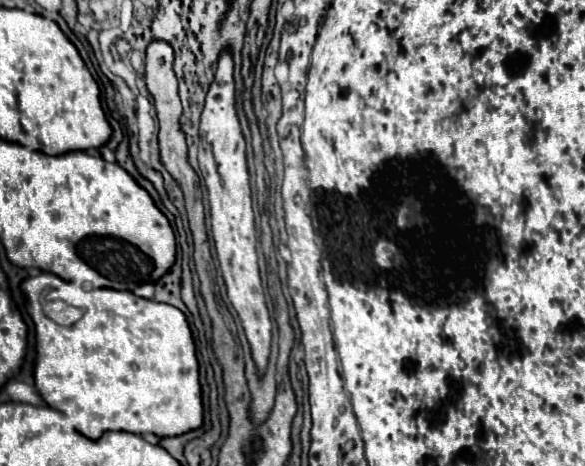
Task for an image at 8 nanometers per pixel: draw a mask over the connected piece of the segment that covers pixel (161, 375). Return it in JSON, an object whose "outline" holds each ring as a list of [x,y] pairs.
{"outline":[[[29,277],[23,281],[21,285],[23,295],[27,297],[27,311],[35,323],[35,363],[33,363],[33,379],[35,379],[35,387],[39,391],[39,395],[43,397],[43,401],[65,413],[71,423],[75,425],[75,429],[79,433],[83,433],[89,439],[99,439],[105,431],[129,431],[129,433],[153,433],[157,437],[171,437],[171,435],[181,435],[187,433],[191,429],[201,427],[203,423],[203,405],[201,405],[201,385],[199,385],[199,363],[195,357],[195,345],[193,345],[193,337],[191,337],[191,329],[187,325],[185,315],[175,309],[173,305],[167,303],[157,303],[153,299],[141,299],[135,297],[129,291],[115,291],[115,289],[97,289],[89,293],[89,301],[85,307],[85,315],[71,327],[61,327],[57,323],[53,323],[49,317],[43,315],[41,311],[41,303],[39,303],[39,293],[43,291],[43,285],[39,285],[37,277]]]}

